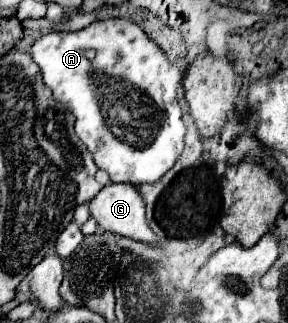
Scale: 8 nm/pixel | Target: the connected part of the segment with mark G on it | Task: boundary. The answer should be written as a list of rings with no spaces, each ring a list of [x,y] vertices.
[[[108,183],[88,207],[102,229],[142,243],[156,243],[156,235],[144,217],[144,199],[136,187],[128,183]]]

